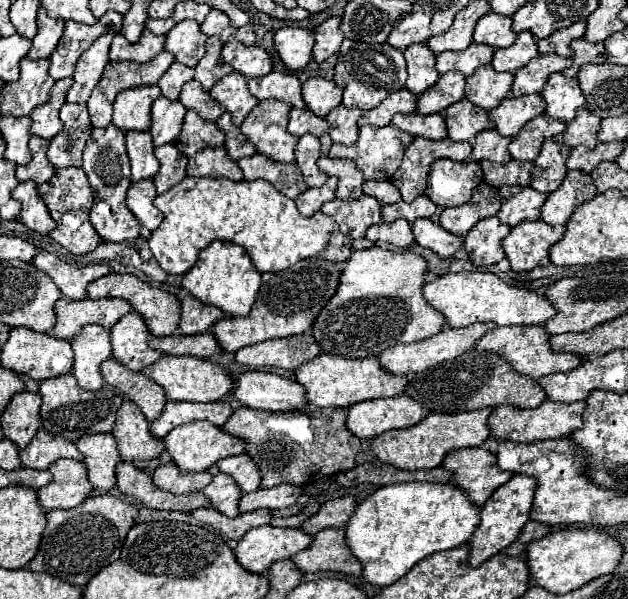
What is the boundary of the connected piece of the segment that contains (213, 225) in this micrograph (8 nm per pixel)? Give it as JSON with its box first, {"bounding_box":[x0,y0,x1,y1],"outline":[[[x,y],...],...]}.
{"bounding_box":[149,177,335,275],"outline":[[[185,177],[181,183],[177,183],[173,189],[167,193],[161,193],[155,197],[155,205],[159,211],[165,213],[165,219],[161,225],[149,235],[149,249],[155,255],[157,263],[161,265],[163,271],[171,275],[183,275],[187,273],[195,261],[201,249],[205,249],[213,239],[223,239],[241,245],[253,265],[257,267],[259,273],[265,271],[283,271],[295,265],[301,259],[313,257],[321,253],[329,241],[331,231],[335,229],[335,221],[321,211],[313,213],[311,217],[301,217],[297,213],[295,203],[281,195],[269,181],[265,179],[255,179],[255,181],[229,181],[229,179],[213,179],[213,177]]]}

